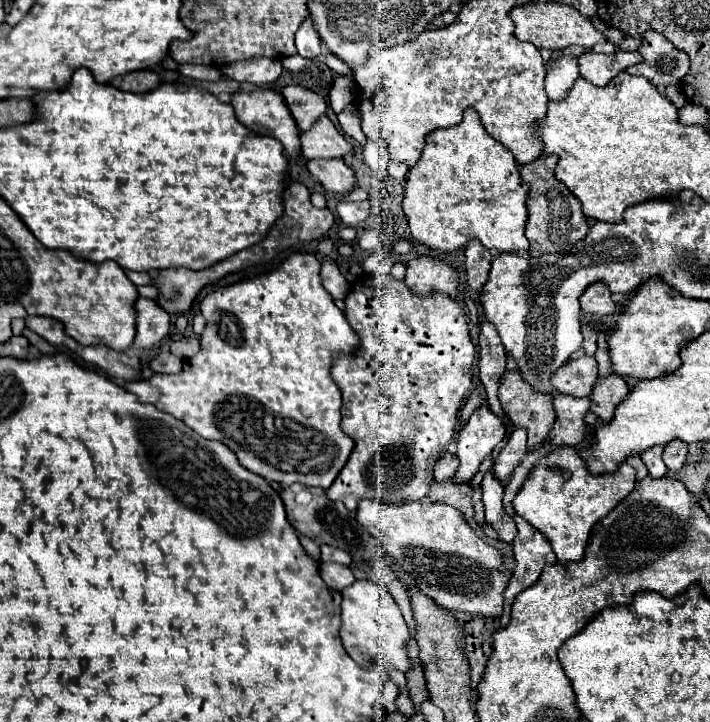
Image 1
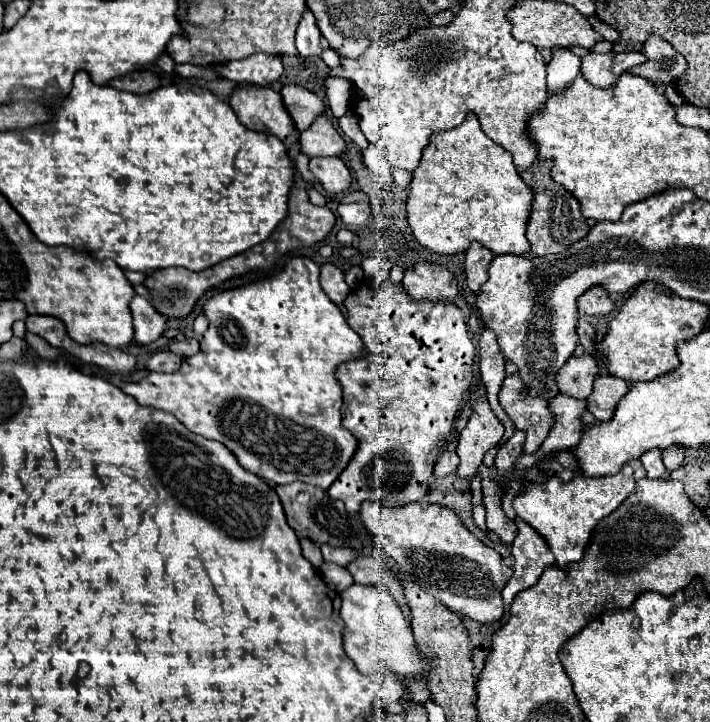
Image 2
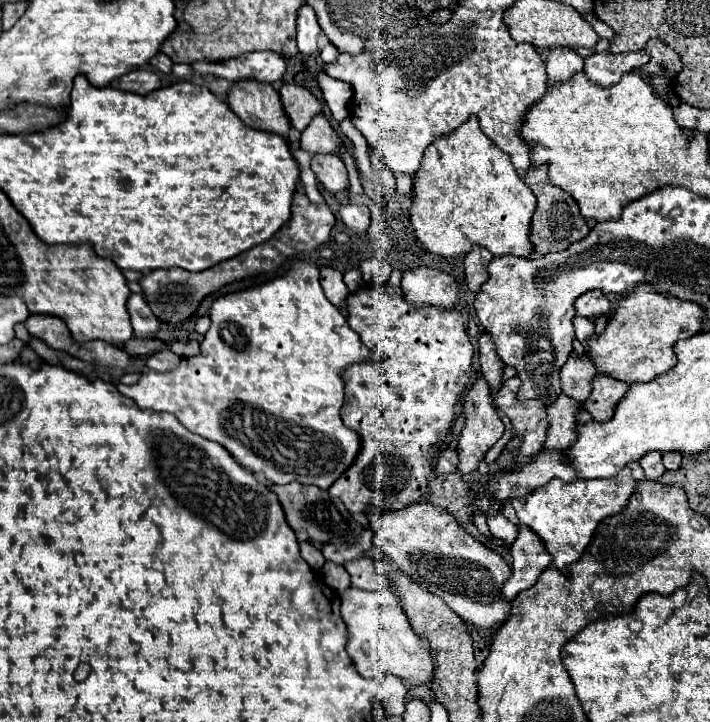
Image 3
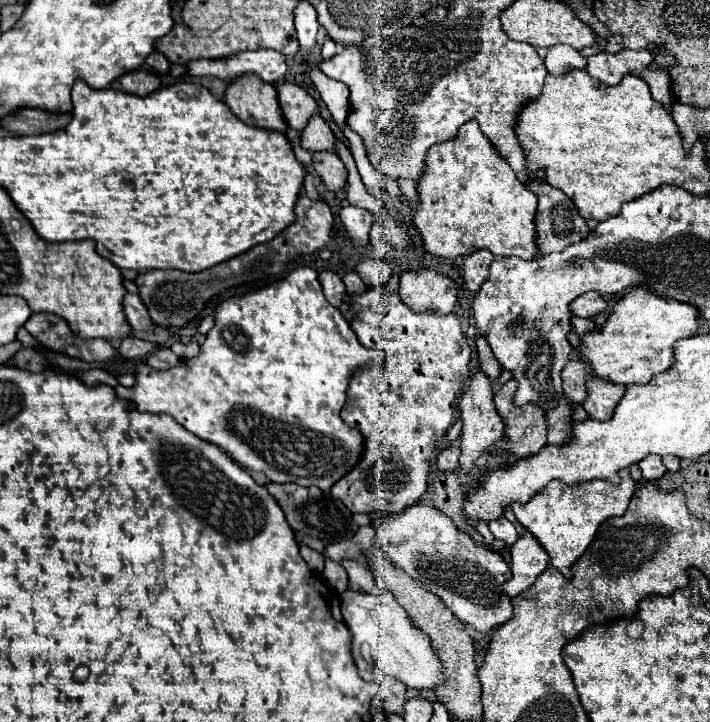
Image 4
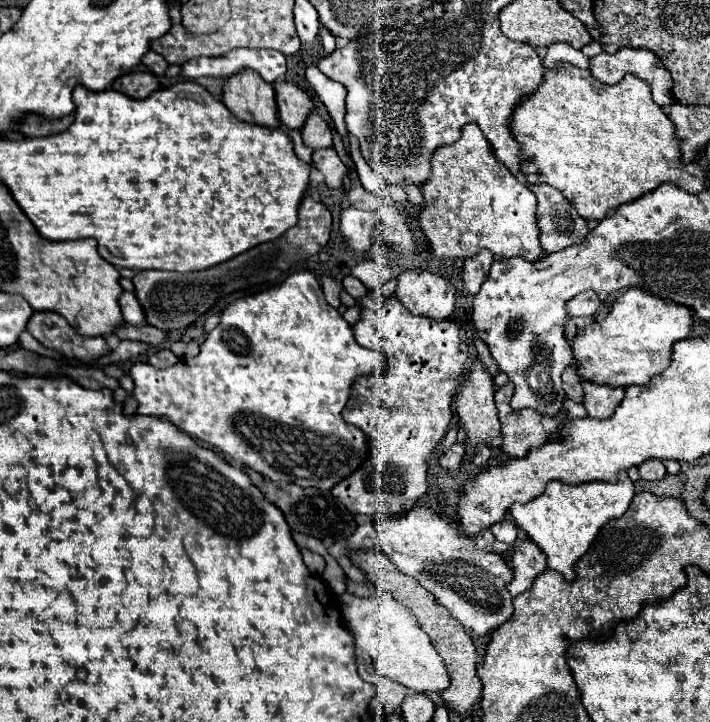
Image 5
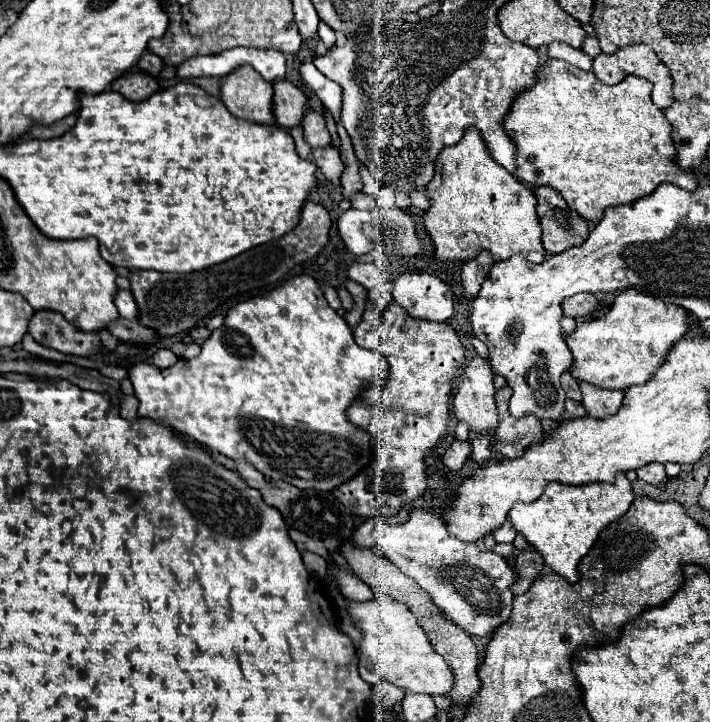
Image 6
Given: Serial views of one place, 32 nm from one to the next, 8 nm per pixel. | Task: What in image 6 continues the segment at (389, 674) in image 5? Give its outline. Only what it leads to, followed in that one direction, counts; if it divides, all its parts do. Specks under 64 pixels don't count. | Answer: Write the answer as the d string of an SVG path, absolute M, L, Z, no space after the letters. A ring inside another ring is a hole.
M376 596L372 602L346 600L350 614L362 630L362 642L358 652L358 672L366 682L374 682L376 676L396 684L408 692L446 696L454 686L452 668L444 658L430 646L428 636L418 626L416 618L404 604L396 604L390 596Z

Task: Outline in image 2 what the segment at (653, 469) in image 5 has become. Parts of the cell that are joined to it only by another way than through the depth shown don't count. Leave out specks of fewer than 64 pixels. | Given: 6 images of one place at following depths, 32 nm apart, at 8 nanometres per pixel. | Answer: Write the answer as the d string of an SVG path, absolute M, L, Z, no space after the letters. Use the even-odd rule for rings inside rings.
M660 450L646 452L646 454L640 458L640 462L642 462L642 466L646 468L646 478L662 478L662 474L666 472Z

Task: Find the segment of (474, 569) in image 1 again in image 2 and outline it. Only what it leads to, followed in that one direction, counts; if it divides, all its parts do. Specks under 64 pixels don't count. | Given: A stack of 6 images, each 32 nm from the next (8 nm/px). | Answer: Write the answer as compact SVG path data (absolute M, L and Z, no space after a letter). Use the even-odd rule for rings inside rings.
M364 502L360 516L364 526L372 532L376 546L382 548L386 556L390 556L404 574L408 574L416 584L420 584L420 588L440 598L452 612L458 612L480 624L492 624L502 620L506 612L502 602L502 588L512 576L512 568L502 564L502 556L494 548L488 548L472 532L468 532L454 510L422 502L412 502L402 508L384 508L380 504Z

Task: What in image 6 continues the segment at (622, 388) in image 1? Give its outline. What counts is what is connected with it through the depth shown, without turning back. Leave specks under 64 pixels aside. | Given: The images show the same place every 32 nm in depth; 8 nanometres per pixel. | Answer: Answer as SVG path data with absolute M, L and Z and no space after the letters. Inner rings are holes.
M580 384L582 390L582 406L592 418L606 418L618 412L622 406L624 392L620 390L604 390L592 384Z

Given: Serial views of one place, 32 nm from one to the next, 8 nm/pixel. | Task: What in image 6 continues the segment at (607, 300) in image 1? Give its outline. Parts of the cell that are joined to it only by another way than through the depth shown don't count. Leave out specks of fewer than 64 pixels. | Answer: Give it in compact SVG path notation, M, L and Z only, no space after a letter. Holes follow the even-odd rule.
M582 292L582 294L574 294L574 296L566 298L562 312L564 312L564 316L578 318L578 316L590 316L596 308L598 308L596 296L590 292Z

